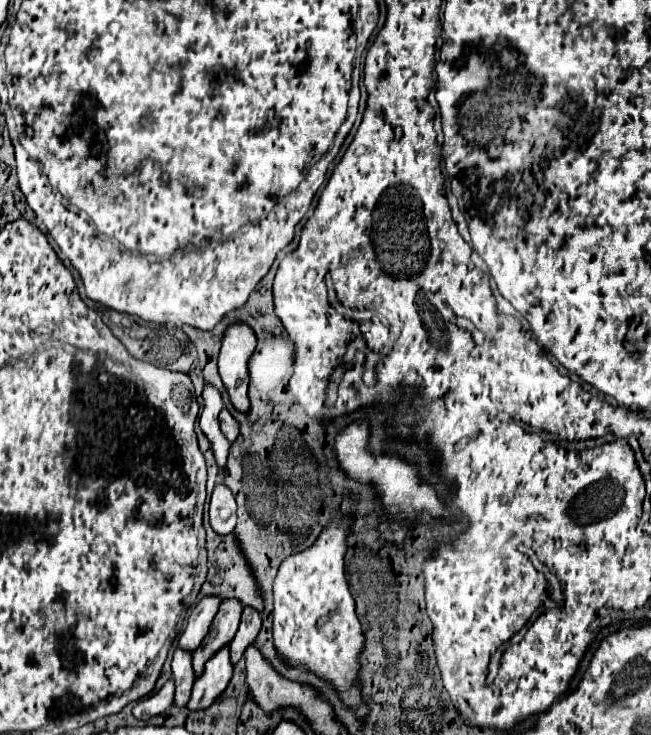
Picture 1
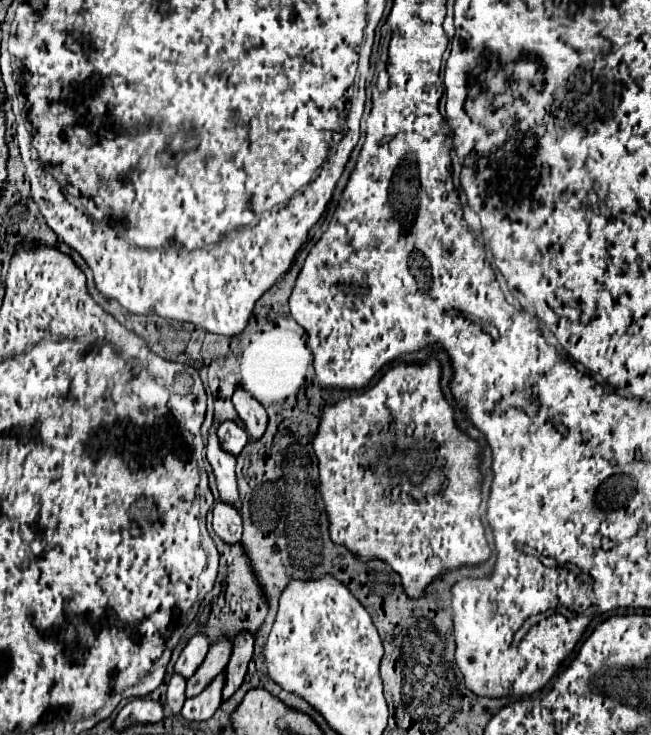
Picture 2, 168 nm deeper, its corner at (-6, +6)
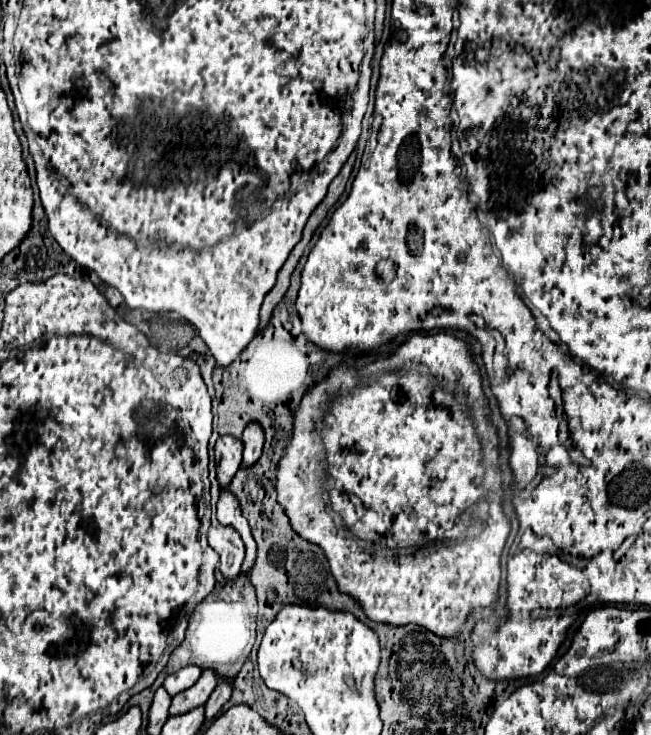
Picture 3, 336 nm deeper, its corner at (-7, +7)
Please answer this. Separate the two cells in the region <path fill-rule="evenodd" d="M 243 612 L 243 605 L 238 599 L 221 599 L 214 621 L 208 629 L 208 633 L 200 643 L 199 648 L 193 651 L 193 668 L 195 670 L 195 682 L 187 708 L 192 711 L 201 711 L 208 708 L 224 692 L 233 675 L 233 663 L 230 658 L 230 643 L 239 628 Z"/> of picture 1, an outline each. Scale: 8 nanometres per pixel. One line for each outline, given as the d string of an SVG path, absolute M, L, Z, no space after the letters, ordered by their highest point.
M221 599L214 621L208 629L208 633L203 638L203 643L200 643L199 648L193 651L193 668L195 677L200 676L204 671L204 663L220 648L231 643L239 628L243 612L243 605L238 599Z
M230 643L220 648L204 663L204 671L195 677L191 697L187 708L201 711L208 708L224 692L233 675L233 663L230 658Z

